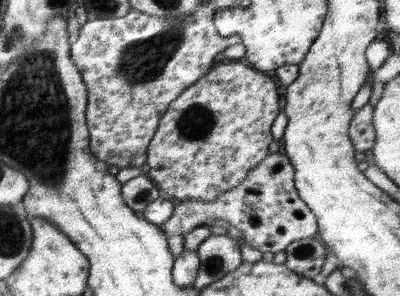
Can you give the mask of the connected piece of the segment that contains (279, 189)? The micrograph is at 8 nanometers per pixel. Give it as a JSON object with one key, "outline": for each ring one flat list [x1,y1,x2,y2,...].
{"outline":[[268,153,240,184,218,198,212,201,192,199,176,202,170,219,160,227,166,236,170,237,186,235,195,227,218,222,242,231,241,242,250,245,252,249,258,249,262,253,280,253,291,243,318,233,316,216,300,199,294,185,294,177,295,170,286,153]]}

